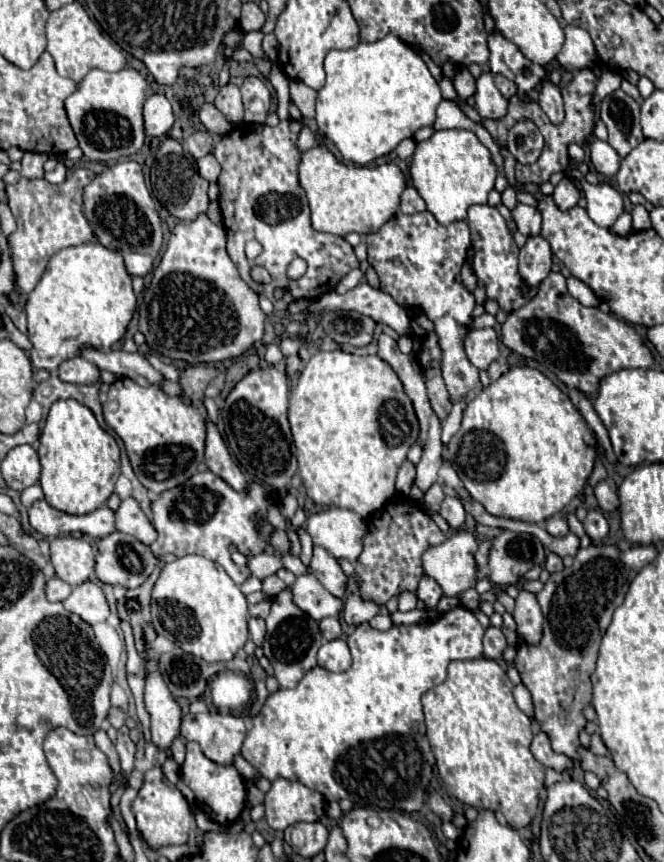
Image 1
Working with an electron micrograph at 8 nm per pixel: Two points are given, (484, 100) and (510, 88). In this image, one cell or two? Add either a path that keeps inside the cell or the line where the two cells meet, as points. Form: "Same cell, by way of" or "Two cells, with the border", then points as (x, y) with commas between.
Two cells, with the border (492, 76), (494, 78), (494, 82), (497, 86), (497, 89), (499, 89), (501, 95), (503, 95), (503, 97), (505, 97), (505, 99), (508, 100)

